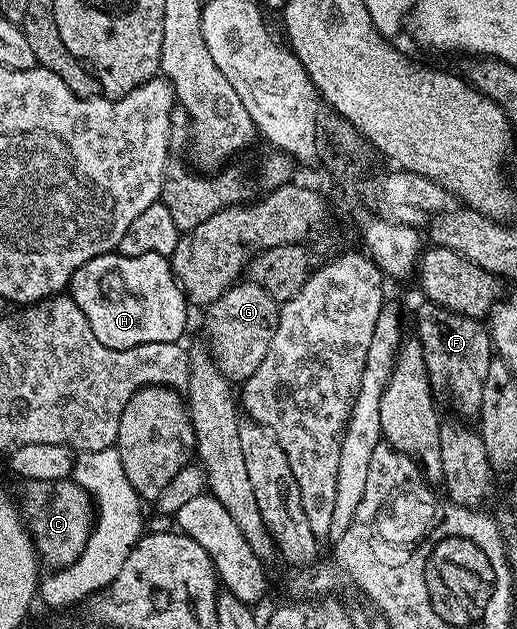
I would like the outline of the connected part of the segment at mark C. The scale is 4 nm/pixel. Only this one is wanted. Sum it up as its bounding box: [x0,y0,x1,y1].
[17,480,92,568]

